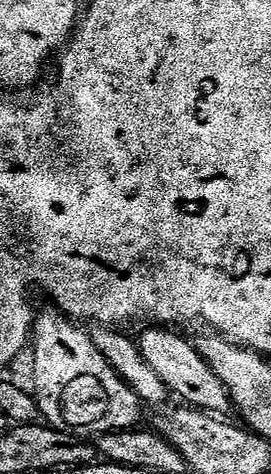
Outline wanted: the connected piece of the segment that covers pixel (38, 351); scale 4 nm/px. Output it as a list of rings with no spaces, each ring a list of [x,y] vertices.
[[[54,307],[43,309],[40,313],[38,310],[31,323],[29,345],[32,350],[35,348],[35,358],[31,361],[31,373],[35,376],[33,396],[39,406],[40,418],[52,429],[76,435],[88,435],[87,433],[98,435],[120,433],[126,429],[134,429],[140,424],[139,396],[119,378],[117,371],[113,371],[113,367],[109,367],[105,355],[101,355],[101,351],[93,347],[90,332],[76,324],[67,314]]]

